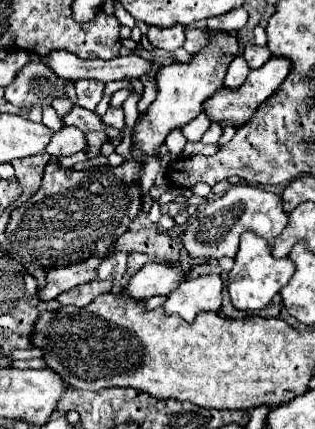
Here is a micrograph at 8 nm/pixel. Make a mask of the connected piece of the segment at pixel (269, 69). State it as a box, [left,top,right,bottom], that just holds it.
[204,57,292,127]

